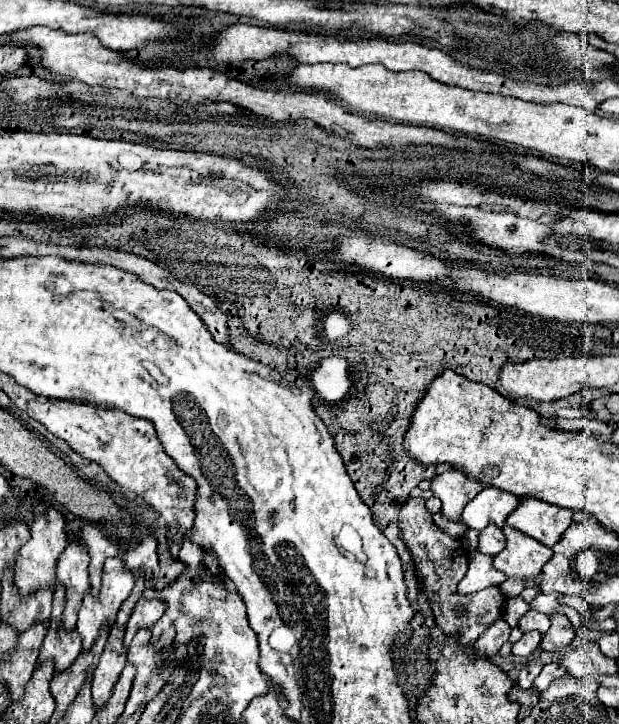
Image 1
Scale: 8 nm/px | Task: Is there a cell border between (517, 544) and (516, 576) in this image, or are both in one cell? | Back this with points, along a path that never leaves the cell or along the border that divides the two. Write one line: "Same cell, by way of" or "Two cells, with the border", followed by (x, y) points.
Same cell, by way of (515, 559)

